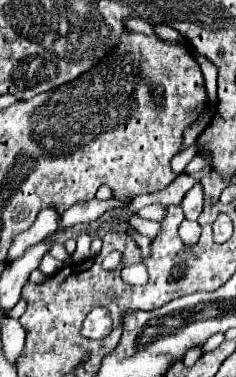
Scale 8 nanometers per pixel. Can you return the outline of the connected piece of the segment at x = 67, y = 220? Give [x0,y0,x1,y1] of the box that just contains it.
[59,198,123,232]

